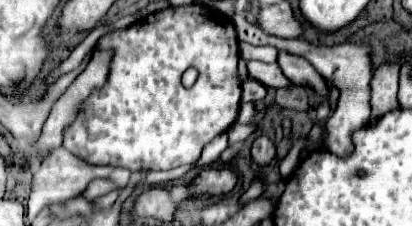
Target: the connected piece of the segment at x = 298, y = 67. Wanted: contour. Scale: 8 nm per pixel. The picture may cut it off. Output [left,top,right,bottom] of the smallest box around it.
[278,50,328,94]

